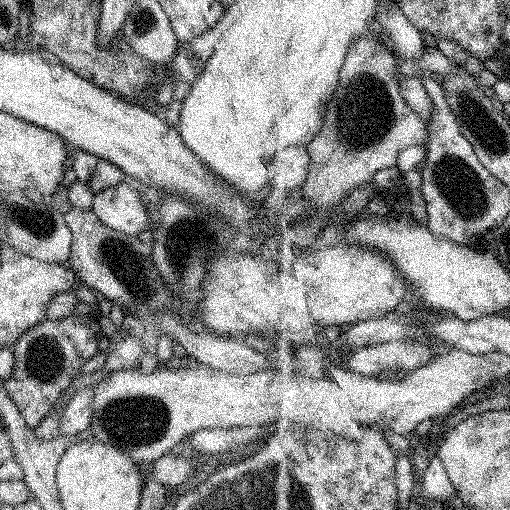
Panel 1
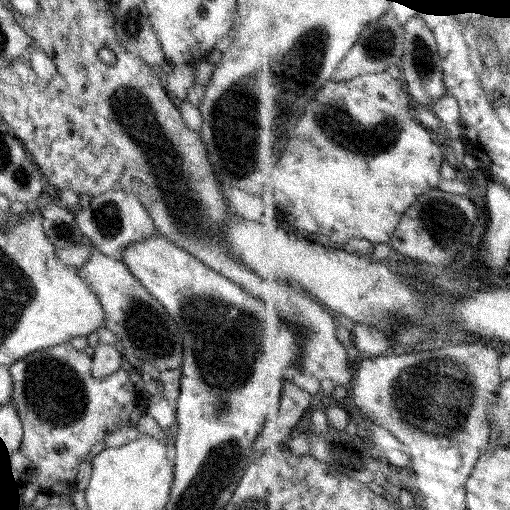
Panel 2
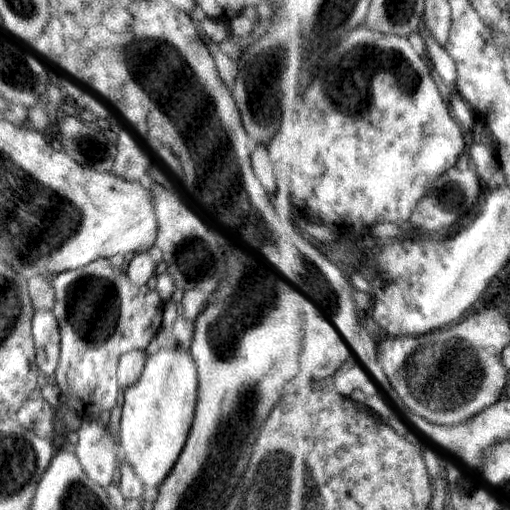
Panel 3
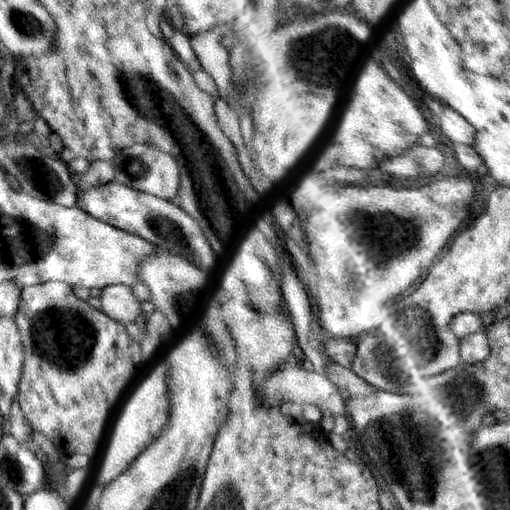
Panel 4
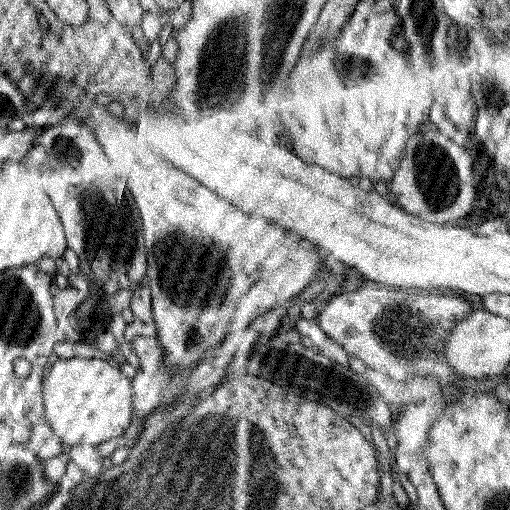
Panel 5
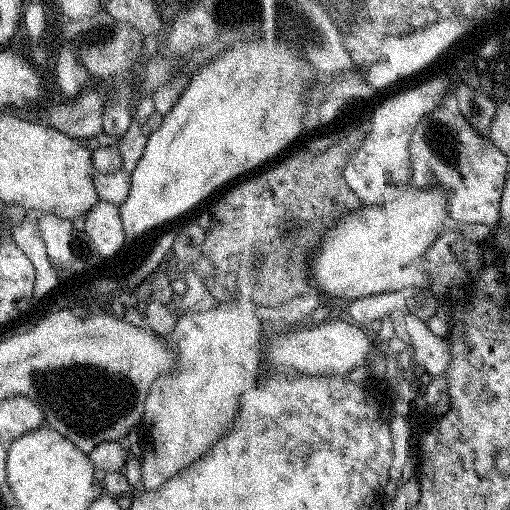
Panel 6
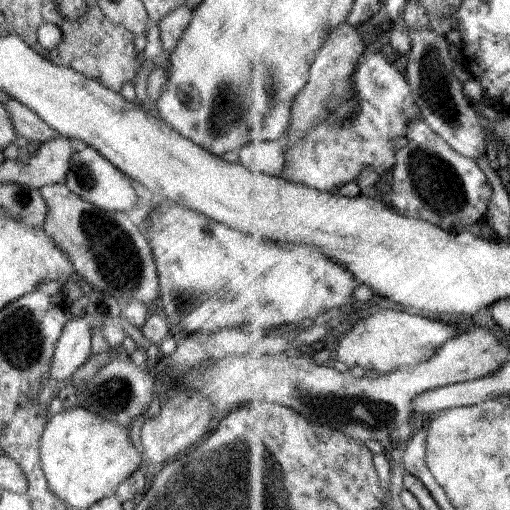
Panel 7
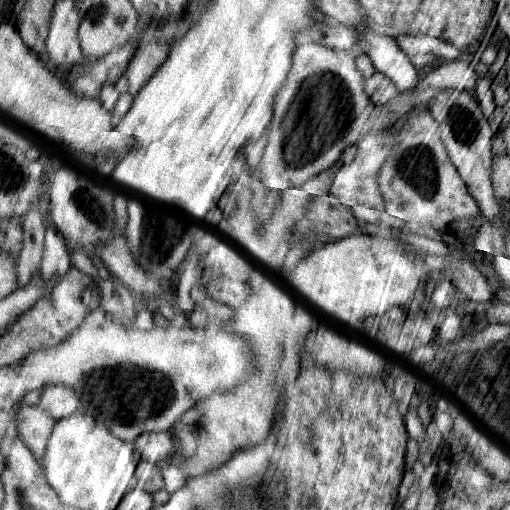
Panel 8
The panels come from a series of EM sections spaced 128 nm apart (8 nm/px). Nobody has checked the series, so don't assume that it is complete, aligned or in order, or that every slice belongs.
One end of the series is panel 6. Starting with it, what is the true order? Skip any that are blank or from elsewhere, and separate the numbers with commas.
6, 8, 1, 7, 5, 2, 3, 4

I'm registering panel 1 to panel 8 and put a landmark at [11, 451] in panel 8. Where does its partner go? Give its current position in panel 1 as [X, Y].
[15, 483]

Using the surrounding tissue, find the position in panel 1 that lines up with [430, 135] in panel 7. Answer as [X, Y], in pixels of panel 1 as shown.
[453, 145]

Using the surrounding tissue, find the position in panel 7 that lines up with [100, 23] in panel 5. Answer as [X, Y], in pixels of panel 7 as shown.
[105, 26]

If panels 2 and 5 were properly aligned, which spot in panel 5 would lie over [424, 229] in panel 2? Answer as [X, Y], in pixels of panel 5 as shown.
[416, 178]

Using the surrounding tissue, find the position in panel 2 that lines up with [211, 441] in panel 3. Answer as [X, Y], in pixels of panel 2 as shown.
[193, 492]

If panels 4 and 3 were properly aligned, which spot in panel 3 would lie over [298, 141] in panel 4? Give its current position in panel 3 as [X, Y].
[300, 150]

